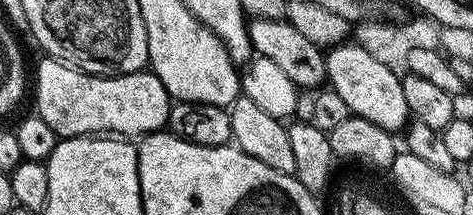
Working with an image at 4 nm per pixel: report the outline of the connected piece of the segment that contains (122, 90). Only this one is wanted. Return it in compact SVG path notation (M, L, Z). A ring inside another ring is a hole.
M48 56L42 57L42 62L37 66L37 110L36 117L47 120L47 124L51 124L51 128L61 138L84 138L86 136L144 136L147 134L156 134L166 129L169 121L169 107L171 99L167 88L163 88L163 84L148 69L141 70L137 74L116 74L114 78L106 78L95 74L85 74L82 70L77 69L72 64L66 64L56 58Z

